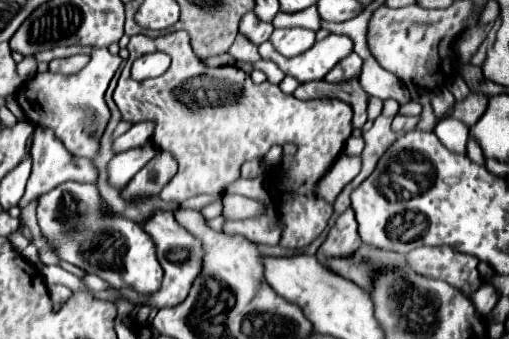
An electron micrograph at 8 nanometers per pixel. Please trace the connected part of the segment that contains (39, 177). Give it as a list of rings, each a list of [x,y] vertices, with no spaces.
[[[35,127],[35,139],[33,139],[31,155],[33,155],[33,171],[31,171],[31,177],[29,177],[29,183],[27,183],[27,191],[19,201],[19,207],[25,207],[29,201],[39,199],[43,193],[55,189],[57,185],[61,185],[65,181],[97,183],[99,171],[93,165],[93,161],[73,157],[61,143],[57,143],[57,139],[55,139],[55,135],[51,131],[45,131],[45,127]]]

